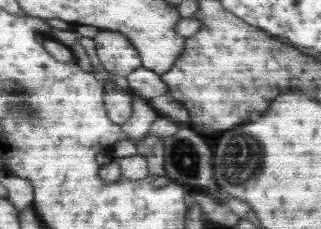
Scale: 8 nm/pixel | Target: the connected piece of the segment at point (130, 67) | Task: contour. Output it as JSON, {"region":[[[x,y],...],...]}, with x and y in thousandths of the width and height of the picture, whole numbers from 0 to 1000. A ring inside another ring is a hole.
{"region":[[[312,131],[290,179],[324,310],[396,332],[439,288],[439,236],[396,153]]]}

